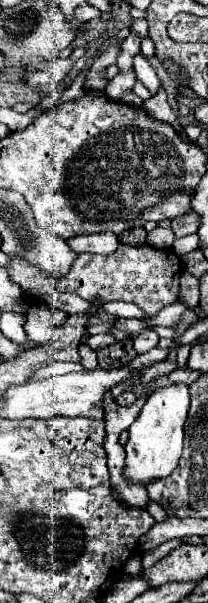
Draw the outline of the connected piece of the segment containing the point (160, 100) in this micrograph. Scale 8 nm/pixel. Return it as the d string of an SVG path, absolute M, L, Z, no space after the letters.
M160 87L156 97L152 97L148 103L144 103L142 105L152 117L156 117L156 119L160 119L160 121L166 121L166 123L170 123L170 125L174 125L174 129L182 135L182 137L186 137L186 133L184 133L184 129L180 127L180 123L176 121L176 117L174 117L174 111L169 106L167 102L167 94L163 87Z

